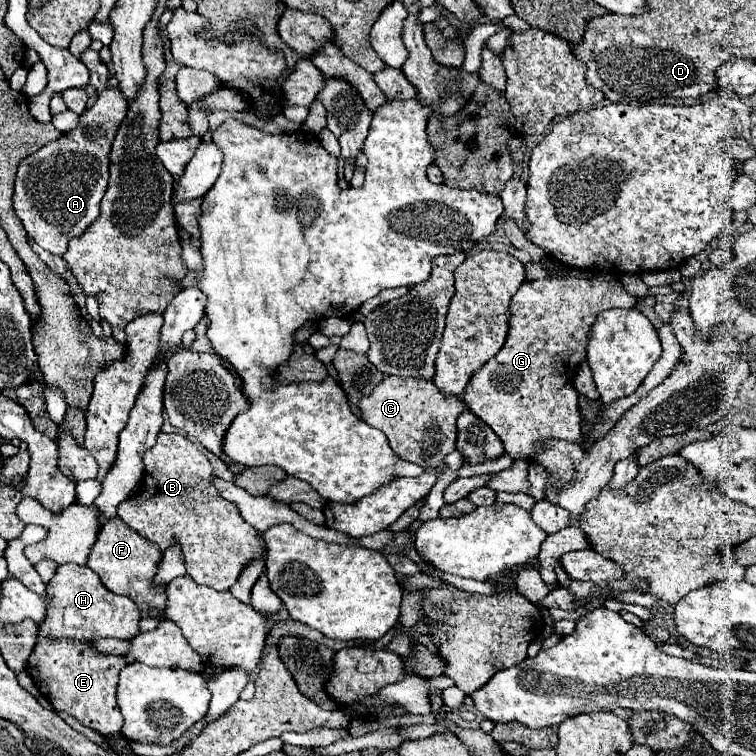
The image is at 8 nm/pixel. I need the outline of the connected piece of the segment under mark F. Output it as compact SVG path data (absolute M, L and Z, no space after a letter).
M112 517L112 521L106 521L98 533L98 541L88 557L88 567L98 573L108 591L128 595L132 601L136 601L140 613L150 615L150 611L158 611L160 617L164 617L164 585L154 585L160 561L162 553L156 549L156 545L152 545L152 541L140 537L140 533L134 533L134 529L128 529L120 517Z

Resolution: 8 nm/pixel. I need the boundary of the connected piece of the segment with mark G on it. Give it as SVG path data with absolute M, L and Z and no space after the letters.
M606 273L592 279L552 277L524 283L510 301L506 343L472 375L464 403L492 427L514 459L532 457L534 445L550 439L576 443L582 431L570 365L580 365L586 357L592 325L602 311L634 305L636 297L624 291L618 277Z

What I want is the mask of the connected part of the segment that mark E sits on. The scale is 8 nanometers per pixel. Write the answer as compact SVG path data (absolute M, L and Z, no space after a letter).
M44 637L38 639L28 659L28 673L34 677L40 693L46 695L58 711L72 715L82 725L102 735L116 735L122 727L122 713L116 705L118 673L126 665L128 663L120 655L96 653L96 649L92 649L92 641Z

